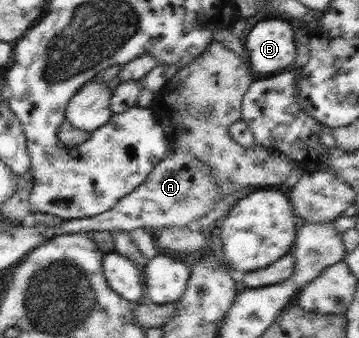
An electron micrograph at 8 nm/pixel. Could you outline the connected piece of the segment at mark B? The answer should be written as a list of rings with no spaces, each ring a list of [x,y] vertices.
[[[288,18],[287,21],[281,21],[281,19],[261,21],[261,23],[256,23],[253,26],[244,43],[253,73],[277,73],[289,68],[289,65],[293,67],[297,46],[294,33],[295,26],[296,23]]]

